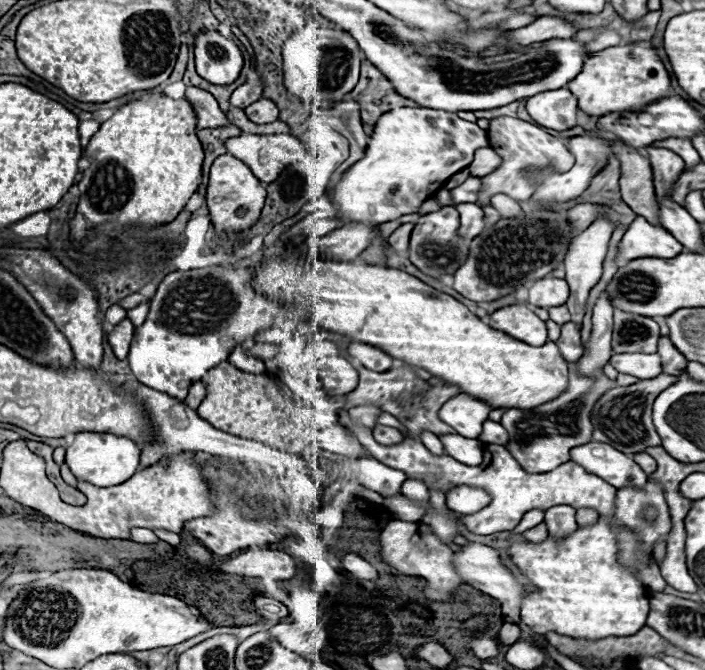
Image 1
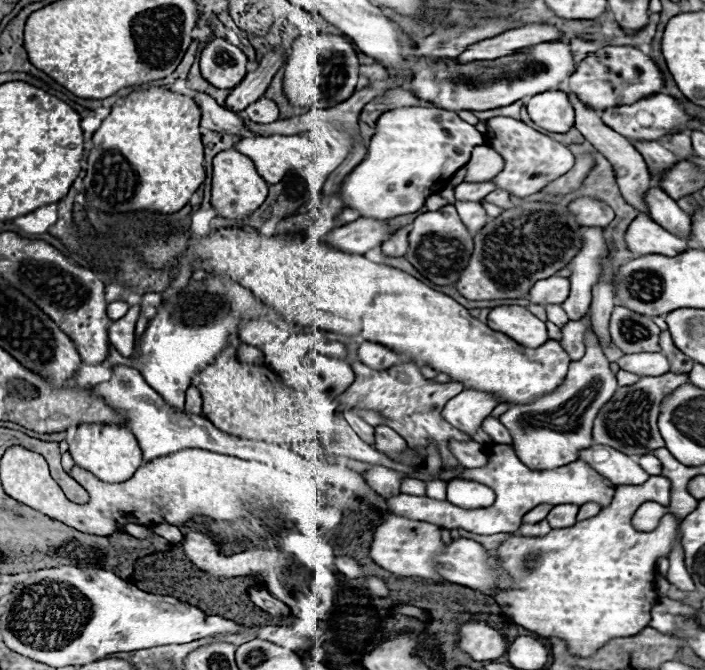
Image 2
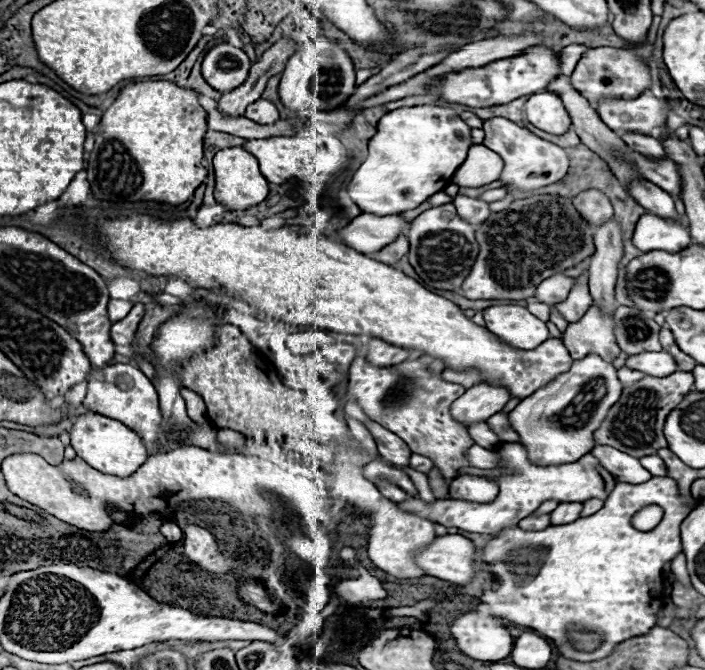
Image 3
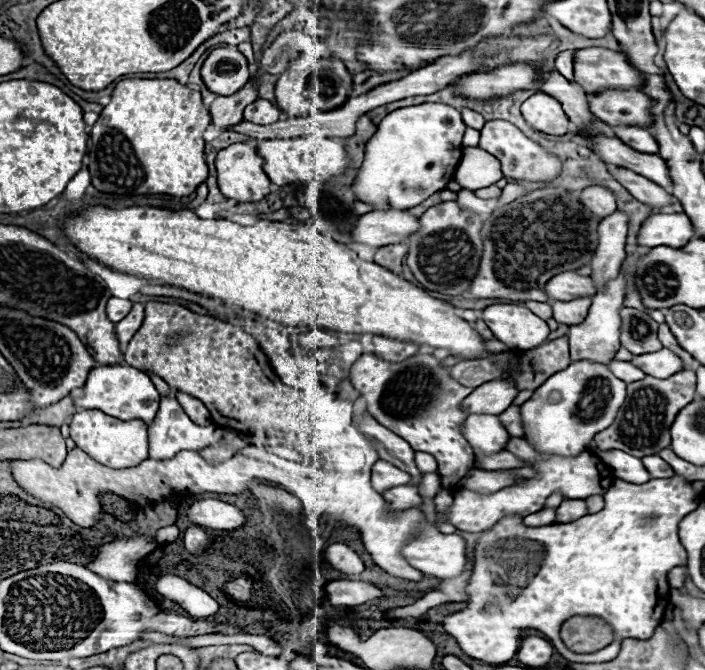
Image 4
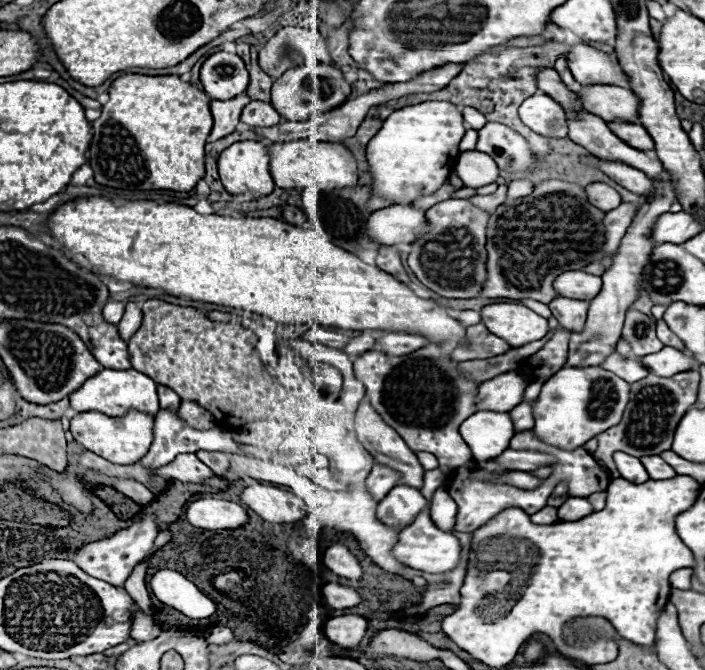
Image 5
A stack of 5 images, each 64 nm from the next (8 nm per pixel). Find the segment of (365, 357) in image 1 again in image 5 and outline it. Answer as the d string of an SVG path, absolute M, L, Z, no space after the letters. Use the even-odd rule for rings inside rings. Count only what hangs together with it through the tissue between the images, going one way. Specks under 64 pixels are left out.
M384 334L376 340L376 348L388 356L404 356L412 354L412 350L420 350L420 346L426 346L426 342L426 338L416 334Z

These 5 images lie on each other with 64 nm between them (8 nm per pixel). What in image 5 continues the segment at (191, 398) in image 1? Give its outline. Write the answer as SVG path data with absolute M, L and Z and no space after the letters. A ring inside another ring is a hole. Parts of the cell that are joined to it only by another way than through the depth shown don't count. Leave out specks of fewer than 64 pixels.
M182 400L180 404L180 416L194 428L200 428L200 430L206 430L206 428L214 428L214 420L212 420L212 414L208 410L204 410L202 406L198 406L196 402L190 402L190 400Z

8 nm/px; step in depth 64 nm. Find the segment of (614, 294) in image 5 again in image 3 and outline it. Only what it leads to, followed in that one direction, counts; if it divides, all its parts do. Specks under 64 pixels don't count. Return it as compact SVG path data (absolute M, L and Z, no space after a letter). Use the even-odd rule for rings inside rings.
M590 306L590 310L578 322L570 322L562 342L572 358L584 358L590 352L596 352L606 362L614 362L614 358L620 354L612 332L612 314L600 314L598 306Z

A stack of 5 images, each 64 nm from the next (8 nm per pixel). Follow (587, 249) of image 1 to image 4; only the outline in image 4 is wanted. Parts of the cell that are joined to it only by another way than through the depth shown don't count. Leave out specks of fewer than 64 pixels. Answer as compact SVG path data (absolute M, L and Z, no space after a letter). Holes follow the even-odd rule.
M580 296L580 298L574 298L574 300L568 300L568 302L554 302L552 308L554 308L554 318L562 324L580 324L586 314L588 314L588 306L592 304L592 298L590 296Z

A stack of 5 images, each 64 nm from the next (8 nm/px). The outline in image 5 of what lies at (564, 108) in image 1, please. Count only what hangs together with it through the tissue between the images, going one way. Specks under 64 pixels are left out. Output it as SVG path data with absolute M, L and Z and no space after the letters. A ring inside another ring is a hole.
M534 94L520 106L522 122L536 134L564 138L568 136L568 118L564 108L546 94Z

